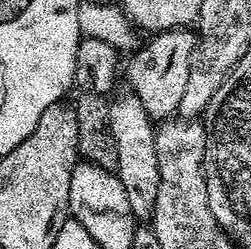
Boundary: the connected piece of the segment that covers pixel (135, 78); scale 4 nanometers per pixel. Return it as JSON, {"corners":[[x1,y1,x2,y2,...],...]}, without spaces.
{"corners":[[164,29,153,34,148,44,141,46,128,63,128,83,139,97,149,119,166,121,180,110,182,93,186,93,186,81,190,77,190,57,198,42,188,29]]}

